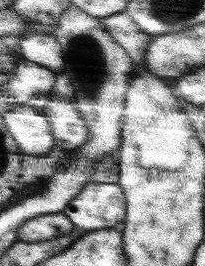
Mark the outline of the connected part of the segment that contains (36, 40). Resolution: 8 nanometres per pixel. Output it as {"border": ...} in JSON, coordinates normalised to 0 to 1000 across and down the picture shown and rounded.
{"border":[[[161,124],[112,143],[107,177],[127,226],[205,241],[273,274],[312,271],[322,256],[312,173],[263,128]]]}

